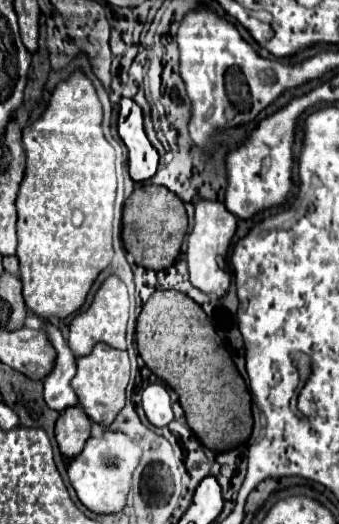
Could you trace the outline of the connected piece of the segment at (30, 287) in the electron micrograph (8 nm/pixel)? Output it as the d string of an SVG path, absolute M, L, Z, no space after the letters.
M75 69L69 79L55 85L51 99L39 119L23 129L25 147L25 175L17 193L17 257L21 265L23 297L27 307L41 319L67 317L75 313L97 275L111 264L113 259L113 201L117 189L115 175L115 149L101 131L103 109L91 79Z

